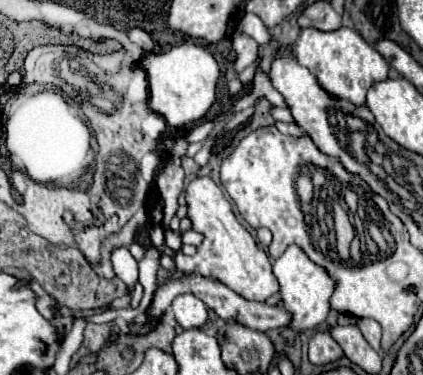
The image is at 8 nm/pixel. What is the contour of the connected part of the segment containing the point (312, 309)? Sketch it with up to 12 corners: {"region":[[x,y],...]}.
{"region":[[298,245],[274,275],[292,323],[292,341],[326,321],[336,281]]}

